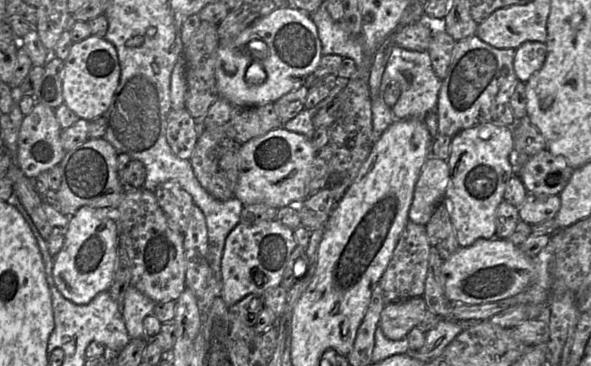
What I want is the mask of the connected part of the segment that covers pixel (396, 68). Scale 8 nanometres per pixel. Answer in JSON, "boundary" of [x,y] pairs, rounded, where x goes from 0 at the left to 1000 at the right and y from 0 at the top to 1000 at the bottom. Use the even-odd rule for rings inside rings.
{"boundary":[[[668,123],[646,205],[641,257],[629,273],[628,284],[631,391],[645,374],[668,325],[709,325],[717,331],[721,311],[738,303],[746,232],[748,219],[734,199],[724,139],[695,139]],[[663,219],[677,230],[679,257],[672,281],[665,292],[658,292],[650,279],[648,262],[655,232]]]}

